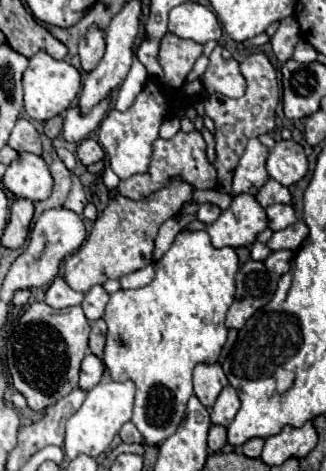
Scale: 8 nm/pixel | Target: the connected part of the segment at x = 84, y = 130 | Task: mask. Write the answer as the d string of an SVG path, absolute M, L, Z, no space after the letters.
M104 99L102 103L98 103L88 115L80 115L80 109L78 107L72 107L66 111L66 117L64 117L64 129L62 129L62 135L68 143L80 143L84 139L90 137L90 133L100 125L102 117L106 115L108 111L108 103L110 99Z

